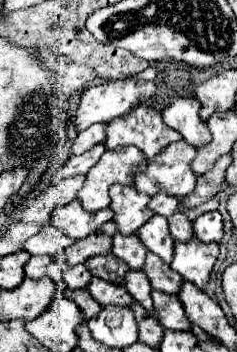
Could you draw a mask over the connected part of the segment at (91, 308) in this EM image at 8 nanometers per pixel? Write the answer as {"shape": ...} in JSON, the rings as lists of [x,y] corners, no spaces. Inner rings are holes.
{"shape":[[[65,289],[63,293],[65,293],[65,297],[69,297],[71,301],[75,301],[75,303],[79,305],[79,309],[81,309],[83,315],[85,315],[85,319],[91,319],[91,317],[99,315],[101,305],[89,295],[87,289],[85,289],[85,291],[69,291],[69,289]]]}

